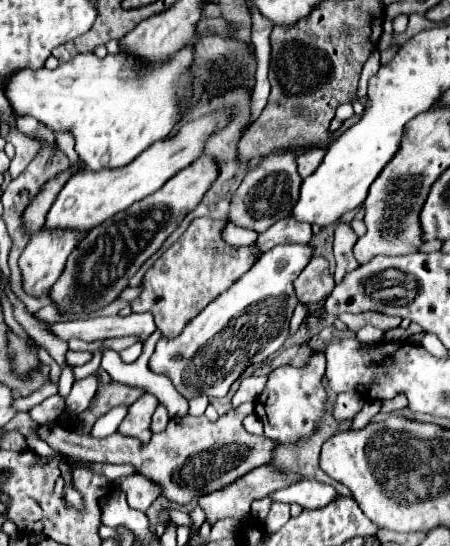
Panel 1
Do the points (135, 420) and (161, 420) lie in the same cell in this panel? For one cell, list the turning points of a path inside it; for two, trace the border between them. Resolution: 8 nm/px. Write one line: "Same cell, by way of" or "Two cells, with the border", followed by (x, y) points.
Two cells, with the border (152, 434), (150, 429), (151, 420), (153, 414), (155, 413), (155, 410), (158, 408), (158, 405), (160, 405)

